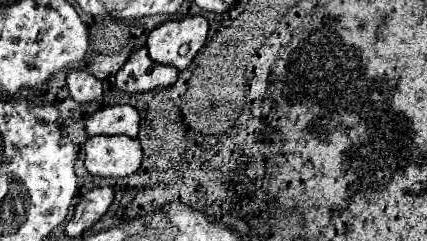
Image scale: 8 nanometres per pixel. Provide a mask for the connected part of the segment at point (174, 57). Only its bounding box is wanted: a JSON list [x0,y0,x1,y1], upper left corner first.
[147,16,209,70]

